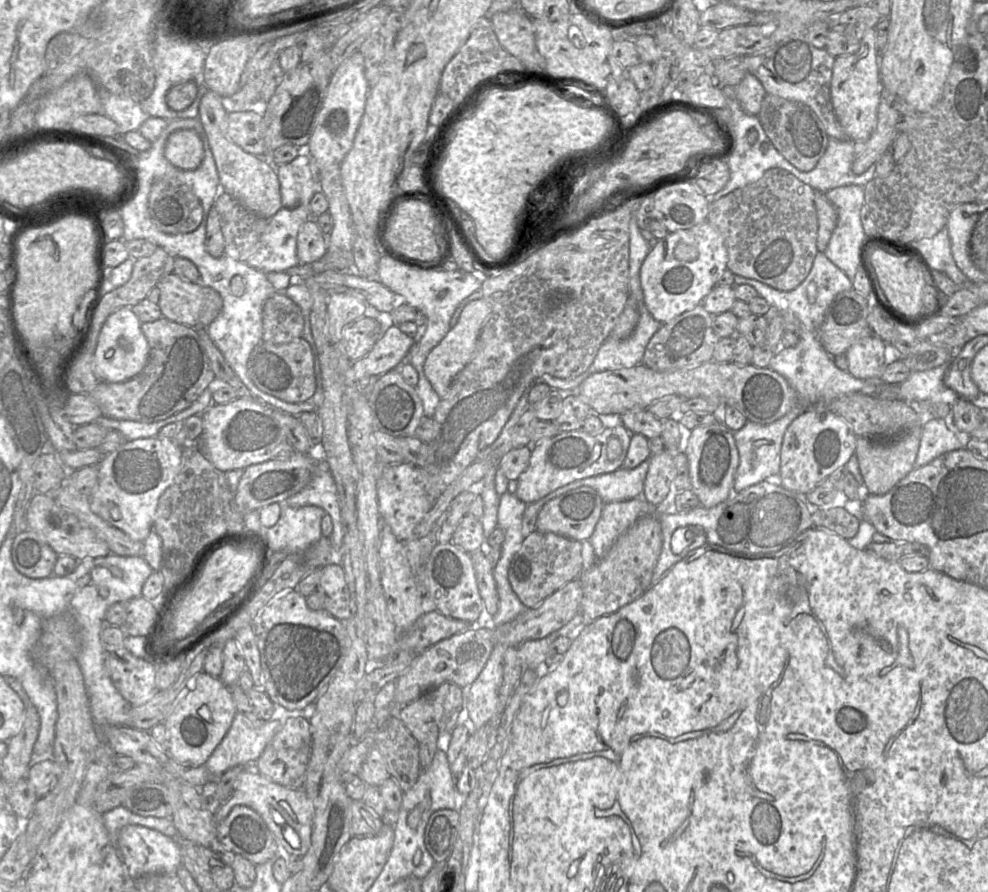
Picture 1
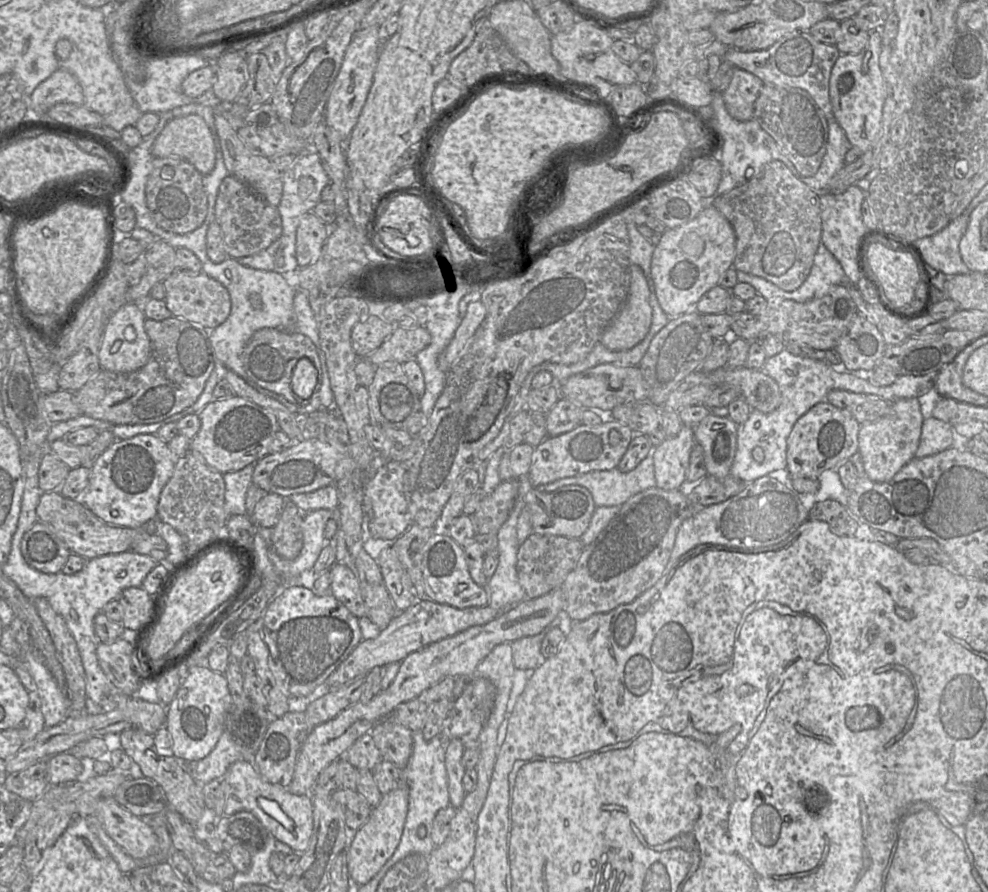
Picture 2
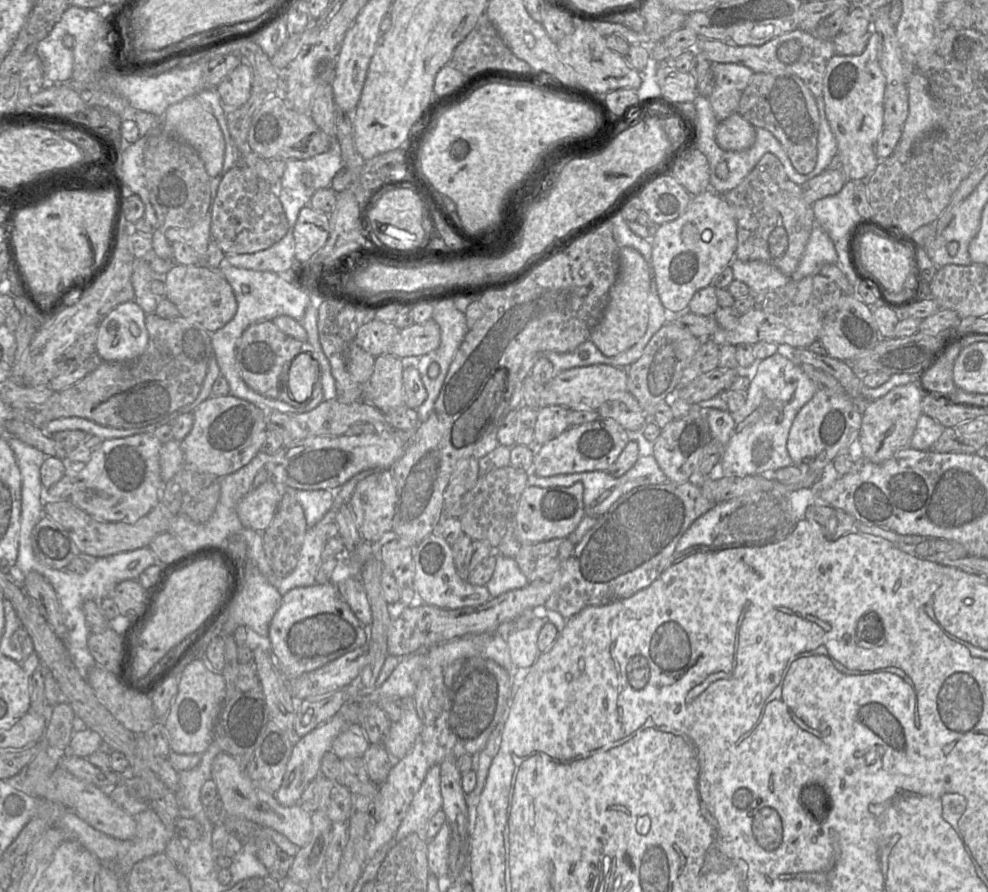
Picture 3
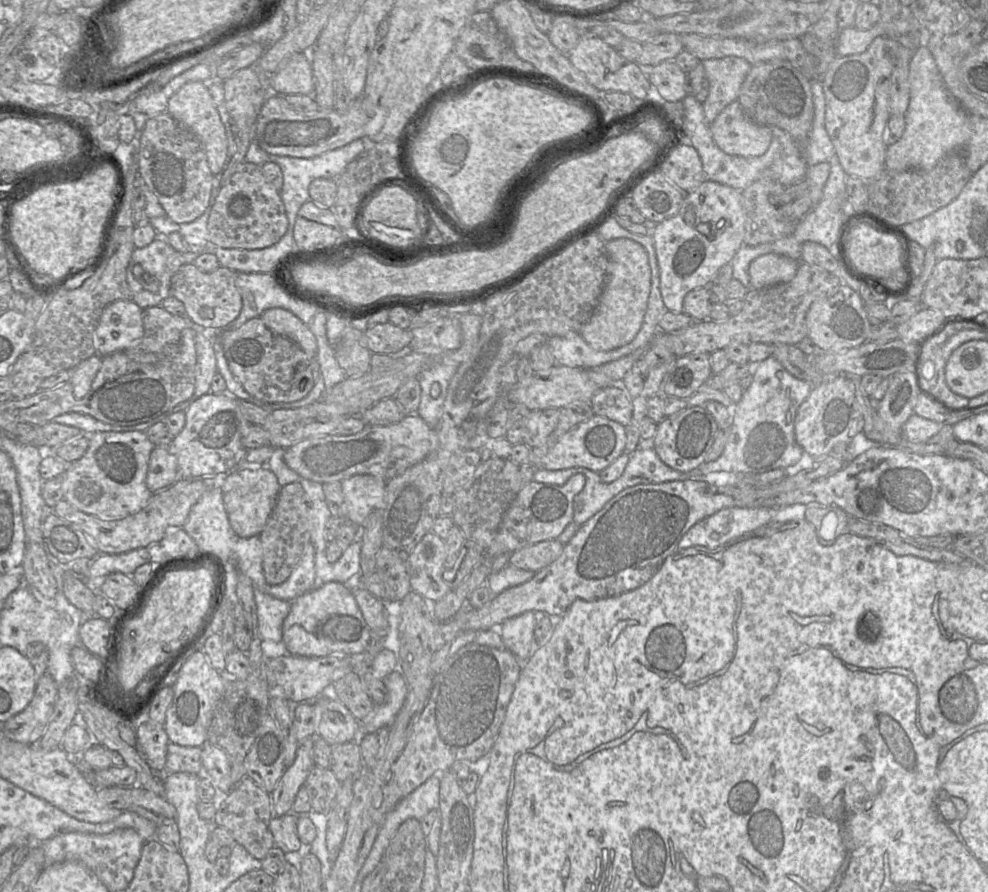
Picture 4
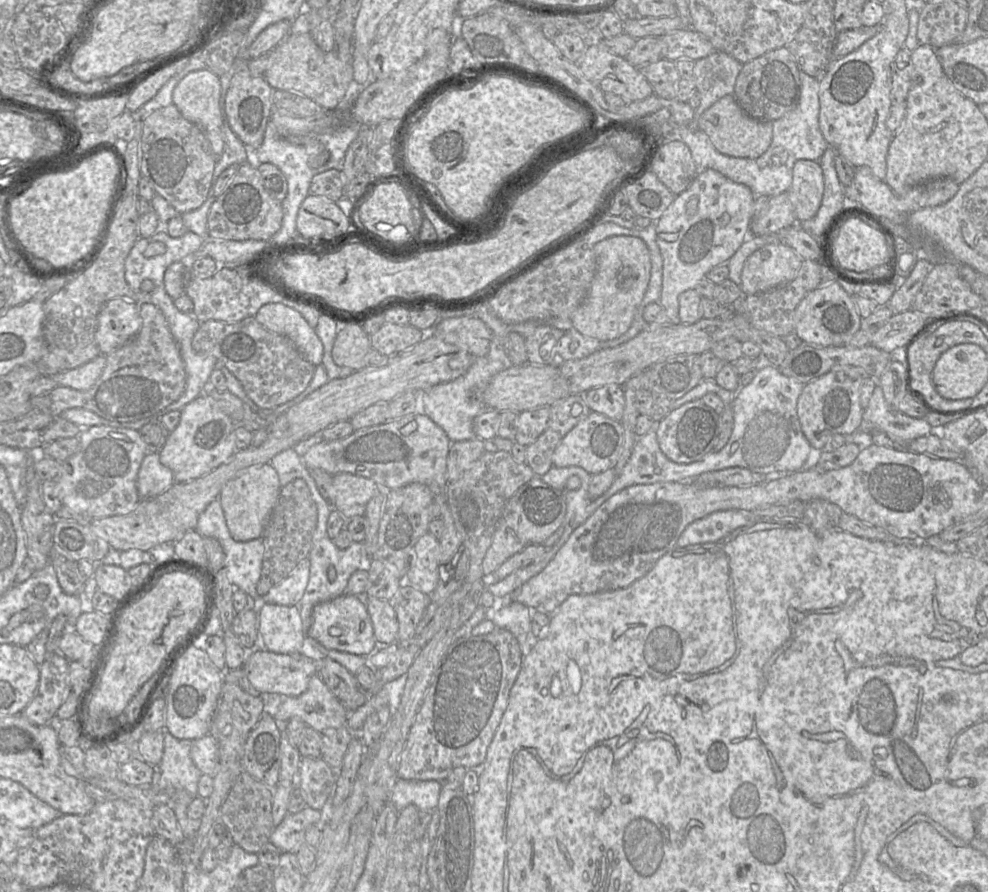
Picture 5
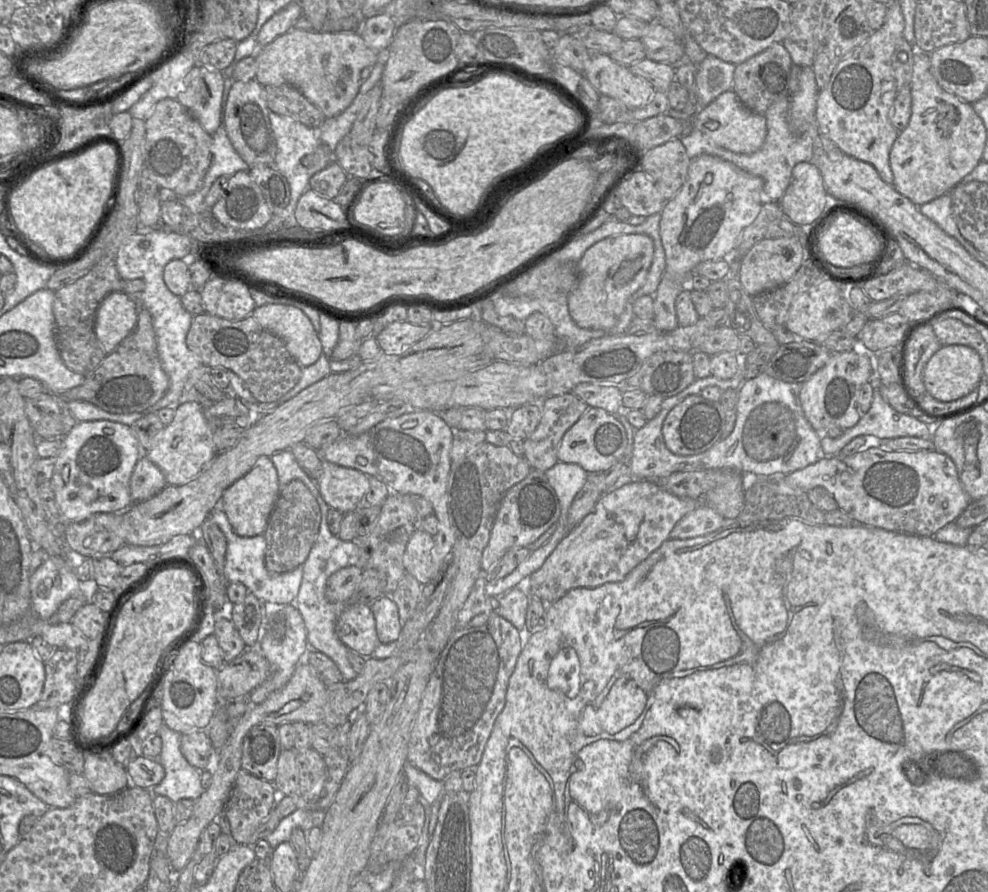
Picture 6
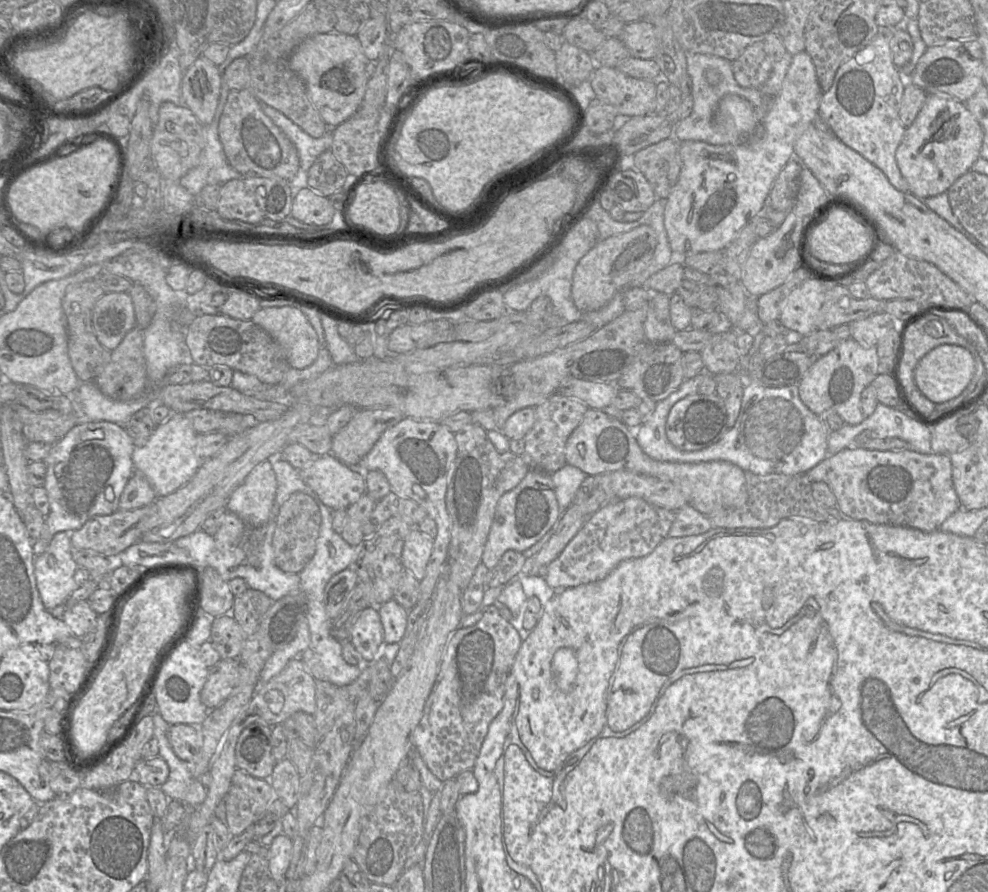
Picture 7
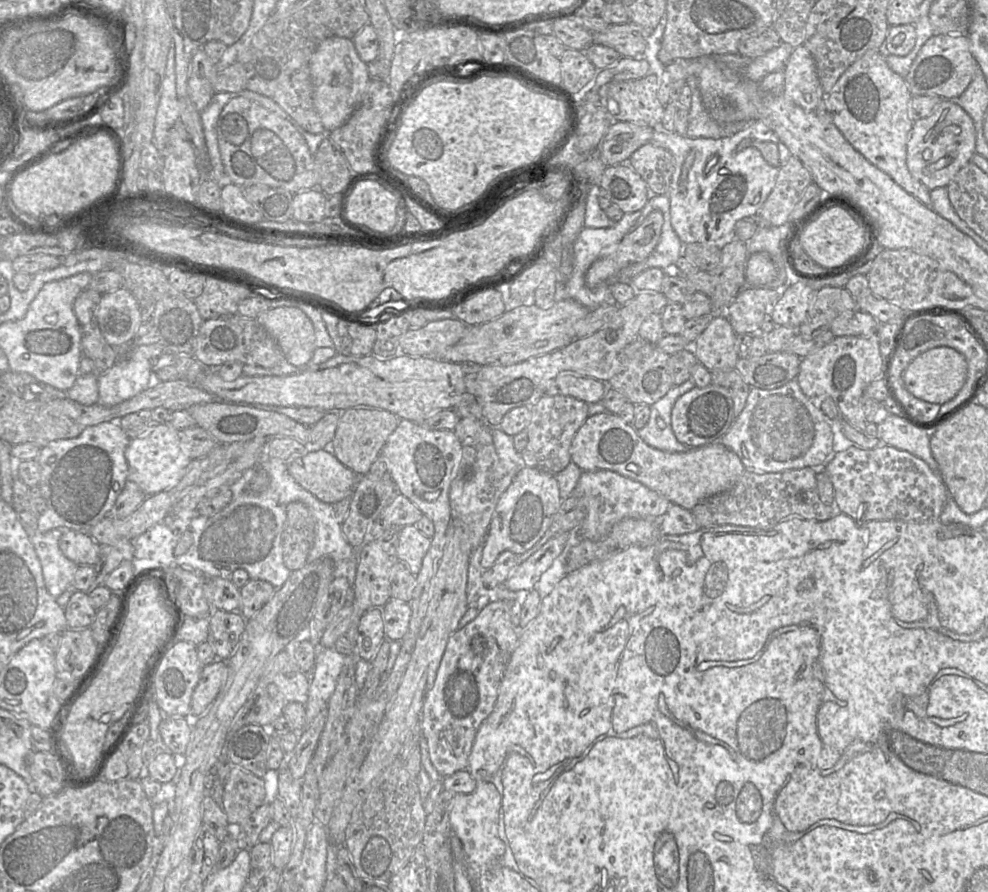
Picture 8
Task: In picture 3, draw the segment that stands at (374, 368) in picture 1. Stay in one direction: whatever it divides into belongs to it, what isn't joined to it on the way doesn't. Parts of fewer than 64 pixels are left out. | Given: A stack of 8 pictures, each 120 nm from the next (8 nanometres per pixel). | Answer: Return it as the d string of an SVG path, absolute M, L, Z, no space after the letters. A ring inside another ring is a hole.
M431 318L400 329L389 353L400 358L421 357L436 350L440 342L440 327Z

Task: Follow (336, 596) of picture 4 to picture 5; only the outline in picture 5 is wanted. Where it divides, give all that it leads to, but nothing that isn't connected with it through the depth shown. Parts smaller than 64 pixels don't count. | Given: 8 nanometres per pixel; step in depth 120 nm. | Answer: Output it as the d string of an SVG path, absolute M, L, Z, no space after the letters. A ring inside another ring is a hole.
M349 593L316 605L312 610L311 625L306 636L327 649L359 656L367 656L376 643L372 621L366 605L357 596Z

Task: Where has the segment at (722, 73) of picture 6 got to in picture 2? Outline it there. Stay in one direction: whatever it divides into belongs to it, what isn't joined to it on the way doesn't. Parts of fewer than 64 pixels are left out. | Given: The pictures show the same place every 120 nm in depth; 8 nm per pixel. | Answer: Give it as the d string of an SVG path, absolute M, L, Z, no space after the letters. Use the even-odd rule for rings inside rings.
M734 67L732 80L722 93L729 115L739 121L752 120L754 104L763 86L763 81L757 76Z

